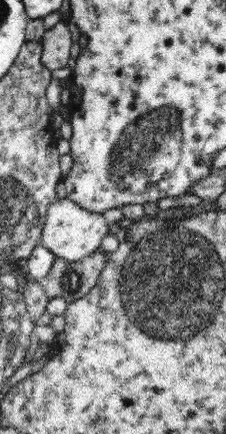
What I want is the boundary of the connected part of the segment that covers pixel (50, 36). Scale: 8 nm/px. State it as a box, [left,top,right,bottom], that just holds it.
[40,23,72,71]

